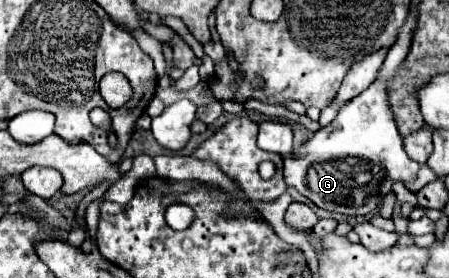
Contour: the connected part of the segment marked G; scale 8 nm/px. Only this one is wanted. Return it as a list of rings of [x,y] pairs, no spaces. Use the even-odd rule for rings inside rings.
[[[411,17],[399,35],[399,41],[389,49],[373,85],[343,105],[337,119],[319,129],[297,153],[285,157],[285,183],[309,197],[317,207],[349,217],[365,217],[379,207],[379,201],[397,181],[403,185],[413,185],[417,181],[421,165],[407,157],[389,103],[389,81],[407,57],[409,45]]]

